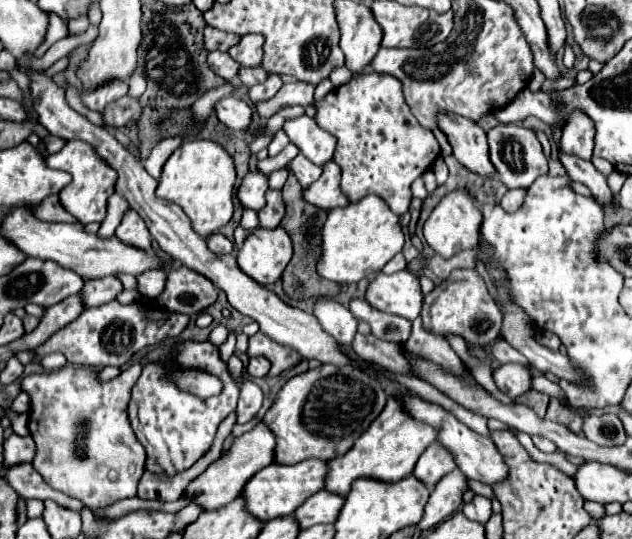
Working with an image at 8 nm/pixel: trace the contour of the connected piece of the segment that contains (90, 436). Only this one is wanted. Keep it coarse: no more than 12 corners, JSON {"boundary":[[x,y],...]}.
{"boundary":[[151,350],[109,382],[35,372],[33,466],[91,510],[137,494],[145,450],[127,402],[143,366],[193,396],[217,376]]}

